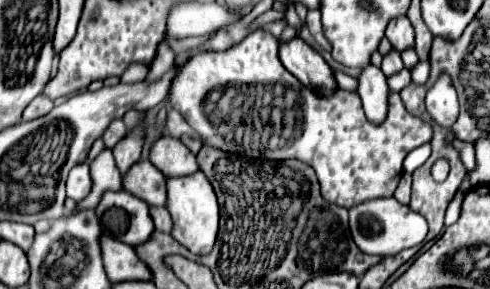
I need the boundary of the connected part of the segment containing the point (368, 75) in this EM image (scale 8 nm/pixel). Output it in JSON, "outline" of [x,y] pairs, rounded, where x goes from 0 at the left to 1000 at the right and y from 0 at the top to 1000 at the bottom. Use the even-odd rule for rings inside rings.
{"outline":[[[749,228],[733,263],[733,332],[741,346],[745,401],[761,429],[786,422],[794,325],[798,311],[790,291],[790,263],[769,228]]]}

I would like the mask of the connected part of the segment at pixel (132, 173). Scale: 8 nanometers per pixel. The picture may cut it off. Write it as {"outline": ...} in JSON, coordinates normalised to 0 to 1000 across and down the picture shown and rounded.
{"outline":[[[280,561],[251,609],[251,651],[271,678],[296,692],[304,713],[341,706],[341,609],[329,602],[308,561]]]}

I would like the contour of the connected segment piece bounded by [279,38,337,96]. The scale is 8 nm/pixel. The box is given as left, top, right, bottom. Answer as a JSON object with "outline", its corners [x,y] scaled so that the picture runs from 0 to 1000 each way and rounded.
{"outline":[[[598,131],[586,152],[569,152],[569,201],[582,235],[614,277],[618,298],[647,311],[663,332],[688,311],[680,235],[659,208],[651,180],[627,159],[614,131]]]}

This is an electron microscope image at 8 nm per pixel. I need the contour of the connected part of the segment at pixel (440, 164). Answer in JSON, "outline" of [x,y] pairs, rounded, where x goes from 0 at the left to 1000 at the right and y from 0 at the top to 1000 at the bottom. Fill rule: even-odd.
{"outline":[[[896,547],[896,554],[884,567],[884,581],[880,581],[880,609],[884,609],[892,630],[900,630],[900,623],[908,623],[912,602],[916,602],[916,561],[912,561],[908,547]]]}

